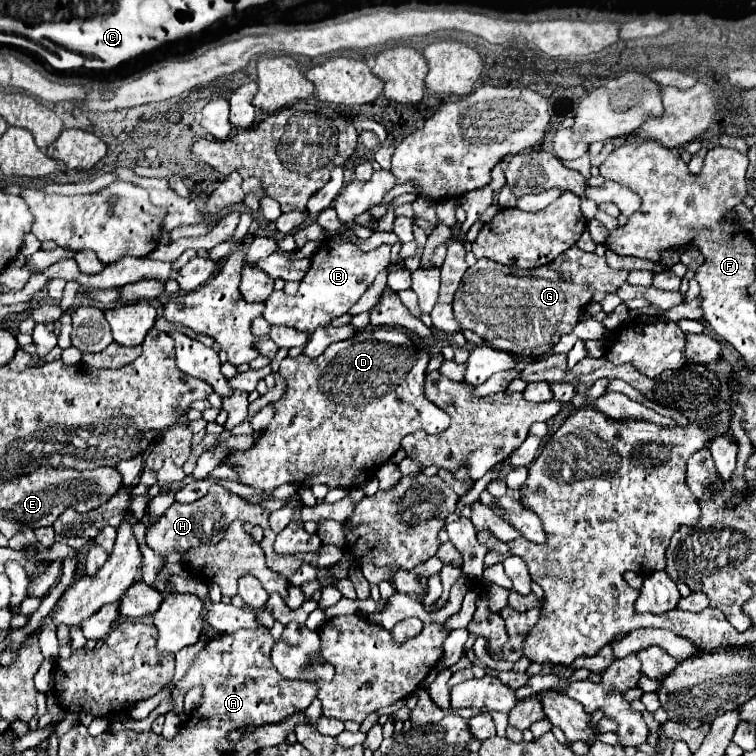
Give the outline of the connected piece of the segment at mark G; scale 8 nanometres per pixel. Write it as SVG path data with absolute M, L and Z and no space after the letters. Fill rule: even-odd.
M568 249L556 261L538 269L514 269L500 265L492 259L478 259L472 265L454 295L454 313L462 329L478 333L490 347L512 353L518 361L550 351L562 335L570 333L580 317L586 313L588 303L596 291L614 293L628 277L626 269L610 269L604 257L596 253ZM506 325L512 327L506 339Z

